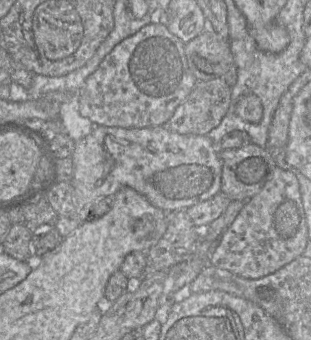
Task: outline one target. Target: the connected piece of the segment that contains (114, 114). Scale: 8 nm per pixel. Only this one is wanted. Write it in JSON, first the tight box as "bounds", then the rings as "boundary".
{"bounds":[78,24,197,128],"boundary":[[[149,24],[126,38],[104,58],[78,90],[79,112],[95,125],[121,128],[167,126],[197,79],[190,71],[185,44],[162,24]]]}

